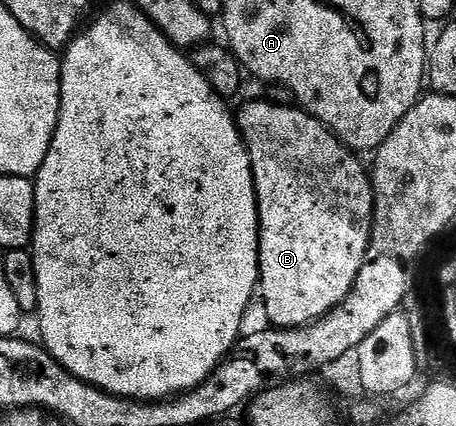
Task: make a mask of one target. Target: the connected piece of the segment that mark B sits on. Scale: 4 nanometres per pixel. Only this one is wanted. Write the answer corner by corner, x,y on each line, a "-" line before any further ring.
248,102
241,110
238,110
236,125
239,126
240,134
244,137
246,148
250,152
258,208
260,209
260,285
258,294
261,299
264,297
264,310
274,325
299,328
310,326
319,318
325,318
334,307
342,304
342,300
346,300
346,296
354,288
354,282
358,280
358,272
368,255
368,245
372,239
372,212
376,208
376,201
372,195
372,179
369,171
356,159
359,157
307,110
292,106
279,106
276,102

